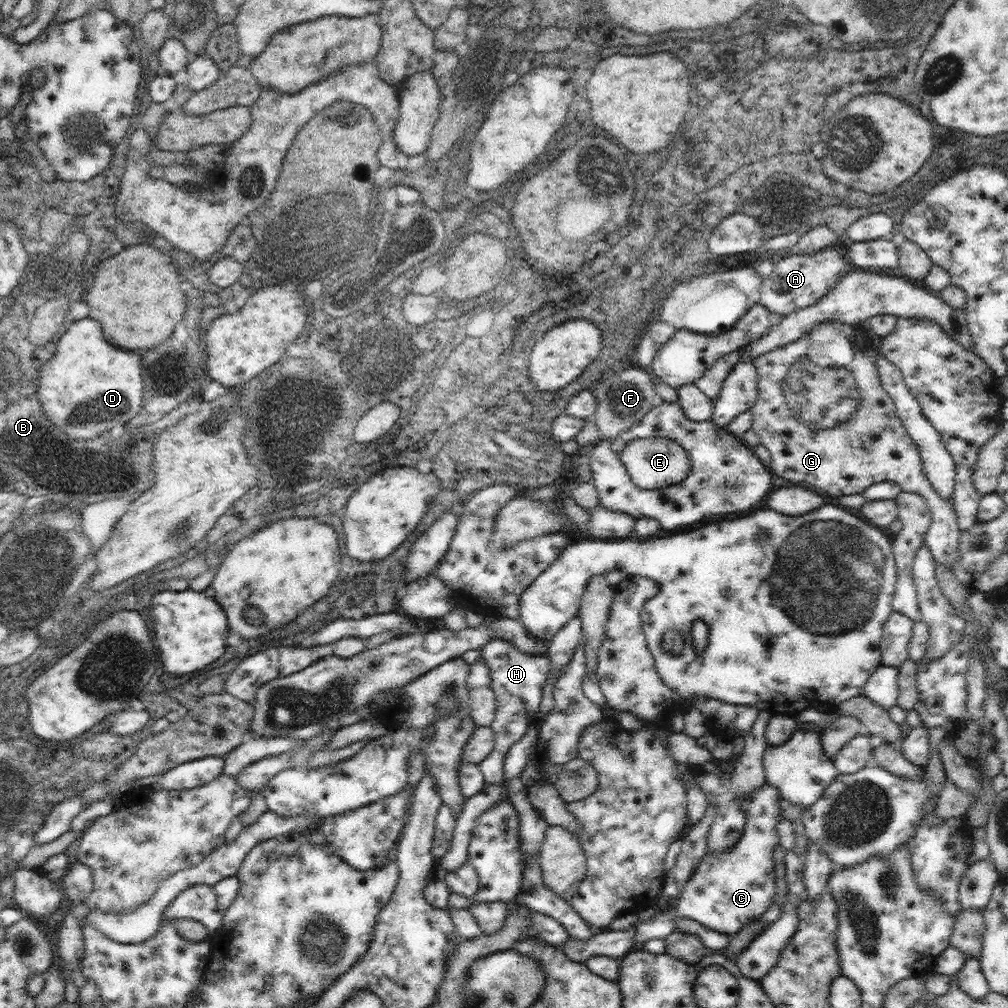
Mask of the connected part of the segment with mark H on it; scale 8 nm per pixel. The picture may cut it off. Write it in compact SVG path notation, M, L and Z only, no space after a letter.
M492 639L480 652L489 666L492 691L498 702L494 721L489 727L494 733L495 746L490 755L478 765L487 786L490 786L504 780L504 762L508 750L523 738L531 724L536 721L536 714L542 703L543 686L548 680L549 672L545 658L522 652L506 639Z

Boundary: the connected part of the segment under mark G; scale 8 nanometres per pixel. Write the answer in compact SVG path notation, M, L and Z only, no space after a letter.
M820 323L816 326L813 326L807 333L802 334L798 340L785 346L776 348L772 352L768 352L764 355L756 357L752 363L756 367L758 375L758 396L754 406L752 406L752 424L751 429L758 435L759 441L769 450L771 456L771 464L768 466L770 471L773 474L787 480L791 485L799 485L811 491L822 492L822 494L830 494L830 496L844 496L844 494L860 494L864 492L864 489L868 488L872 484L880 483L881 481L891 481L892 483L897 483L902 491L906 492L915 492L919 494L927 502L927 506L931 510L932 520L926 535L925 545L928 547L928 550L932 553L934 560L938 564L944 564L946 566L953 566L957 560L961 559L961 554L959 551L959 540L961 537L961 530L959 529L959 524L957 523L957 516L955 510L953 509L953 501L944 500L937 492L936 489L932 488L930 482L928 482L927 476L923 471L923 462L922 457L920 456L920 451L916 446L916 443L912 440L912 437L907 433L907 430L904 428L903 422L898 418L898 415L895 411L895 404L892 400L892 397L889 395L889 392L882 386L882 383L879 379L879 374L877 371L877 355L878 349L873 348L870 344L866 344L865 336L862 336L862 329L857 325L857 329L854 330L850 338L850 344L852 346L858 346L858 344L864 344L864 348L854 348L854 350L864 350L864 356L866 360L862 360L860 354L854 354L852 359L851 368L846 368L842 365L833 366L828 368L826 366L821 366L814 364L812 360L808 360L808 354L810 354L810 346L812 342L818 342L818 338L832 338L832 323Z

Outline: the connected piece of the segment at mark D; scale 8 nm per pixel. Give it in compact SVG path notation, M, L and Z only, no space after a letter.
M84 318L73 321L63 336L58 340L54 355L41 366L38 377L37 399L42 404L46 416L60 426L74 440L88 440L110 428L110 424L130 422L142 408L142 370L140 356L134 352L118 350L108 344L102 336L100 322Z

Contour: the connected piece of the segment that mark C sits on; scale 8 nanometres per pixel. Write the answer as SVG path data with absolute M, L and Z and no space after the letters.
M767 782L741 798L741 807L746 814L742 838L736 846L723 850L721 854L708 850L690 880L685 882L682 894L672 899L670 908L650 920L636 922L634 949L642 948L642 944L655 938L665 939L676 930L676 919L689 918L716 932L733 936L750 921L762 917L776 892L773 854L779 842L776 824L782 820L780 799L779 790Z

